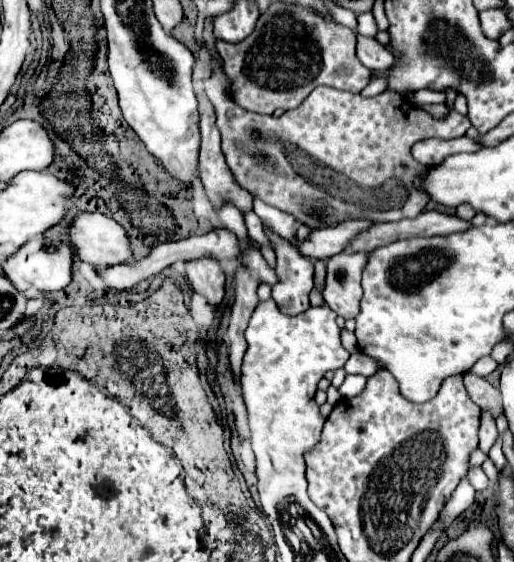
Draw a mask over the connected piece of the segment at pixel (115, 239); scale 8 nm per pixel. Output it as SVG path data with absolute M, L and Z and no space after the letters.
M79 212L73 222L67 228L67 236L71 240L73 252L79 260L95 266L95 268L107 268L113 264L121 264L131 258L129 252L129 238L125 230L109 216L99 214L99 212Z

